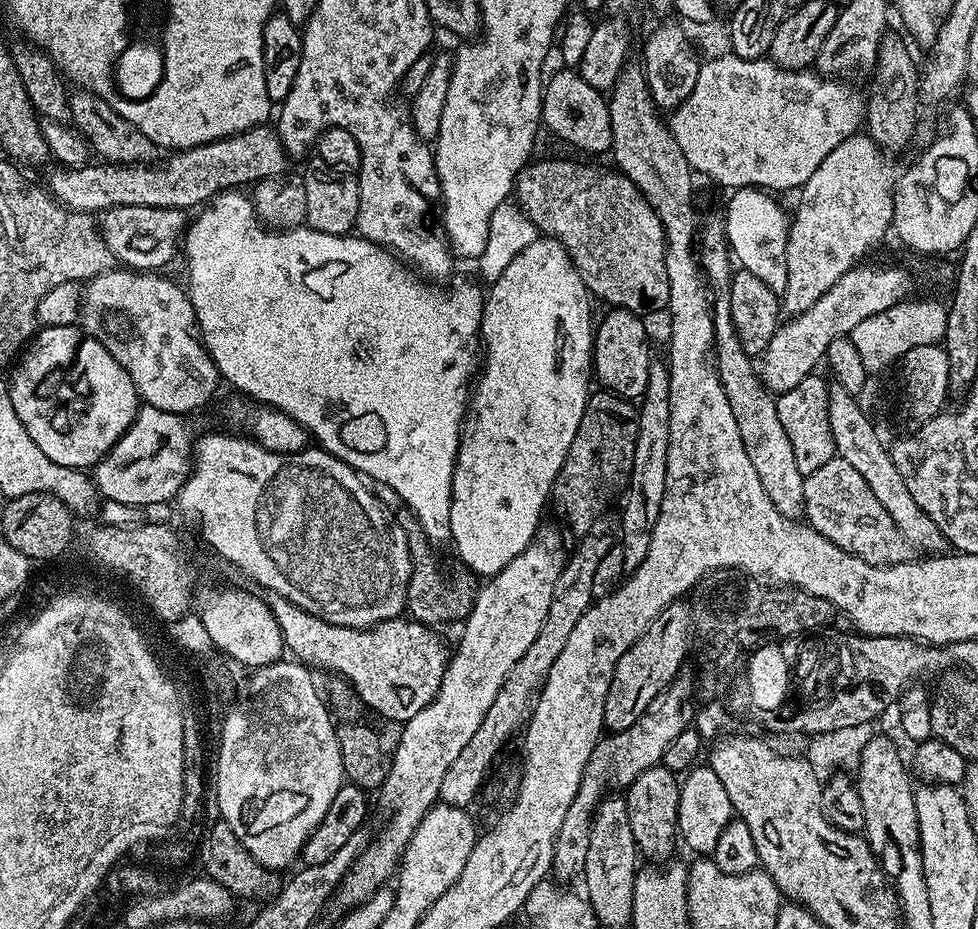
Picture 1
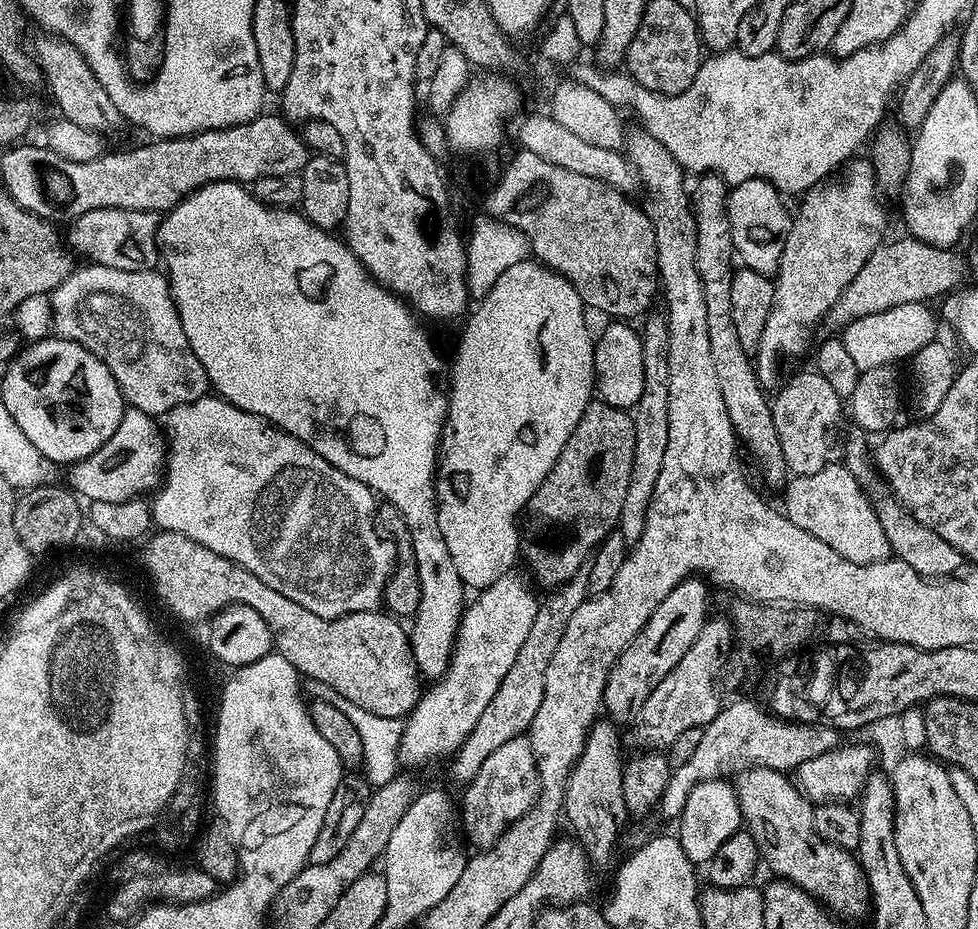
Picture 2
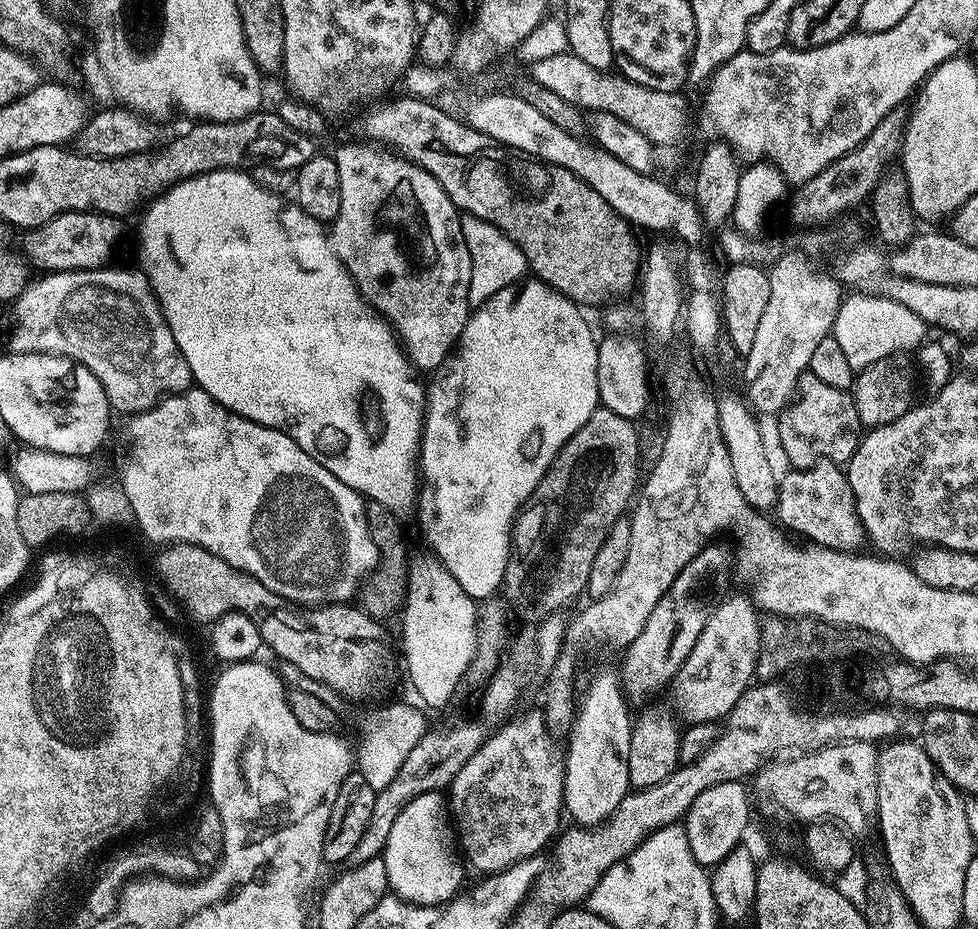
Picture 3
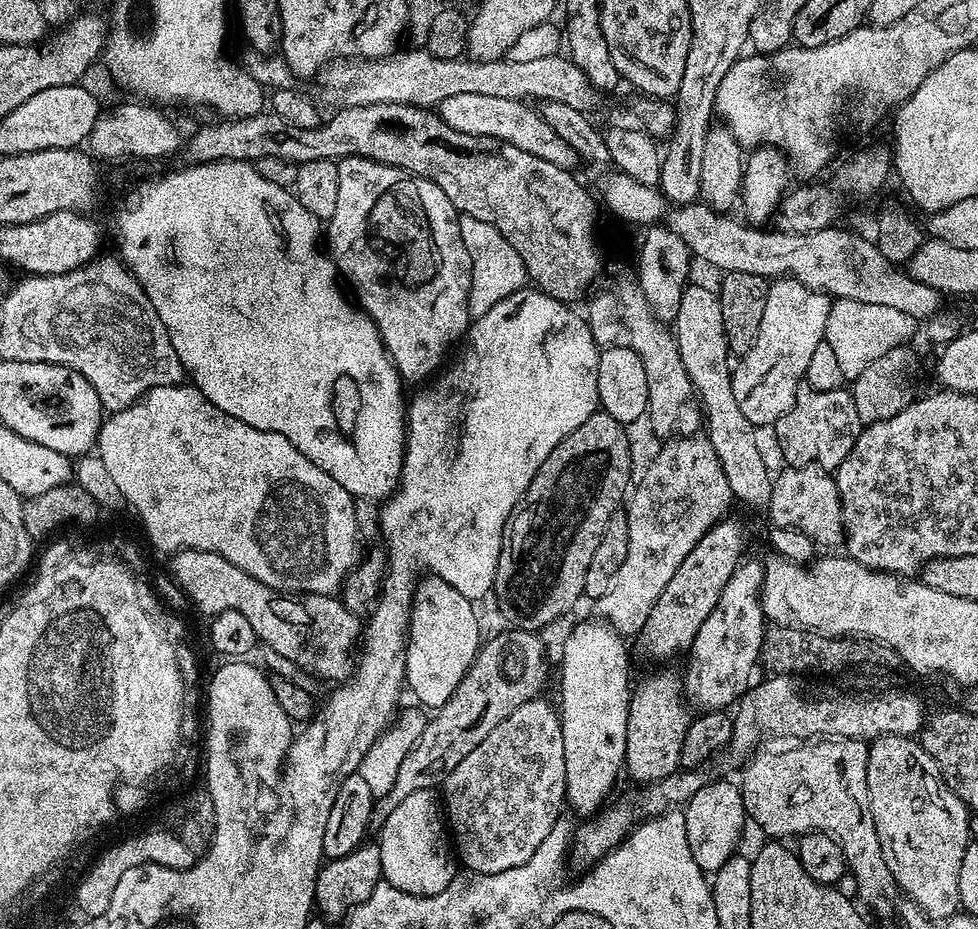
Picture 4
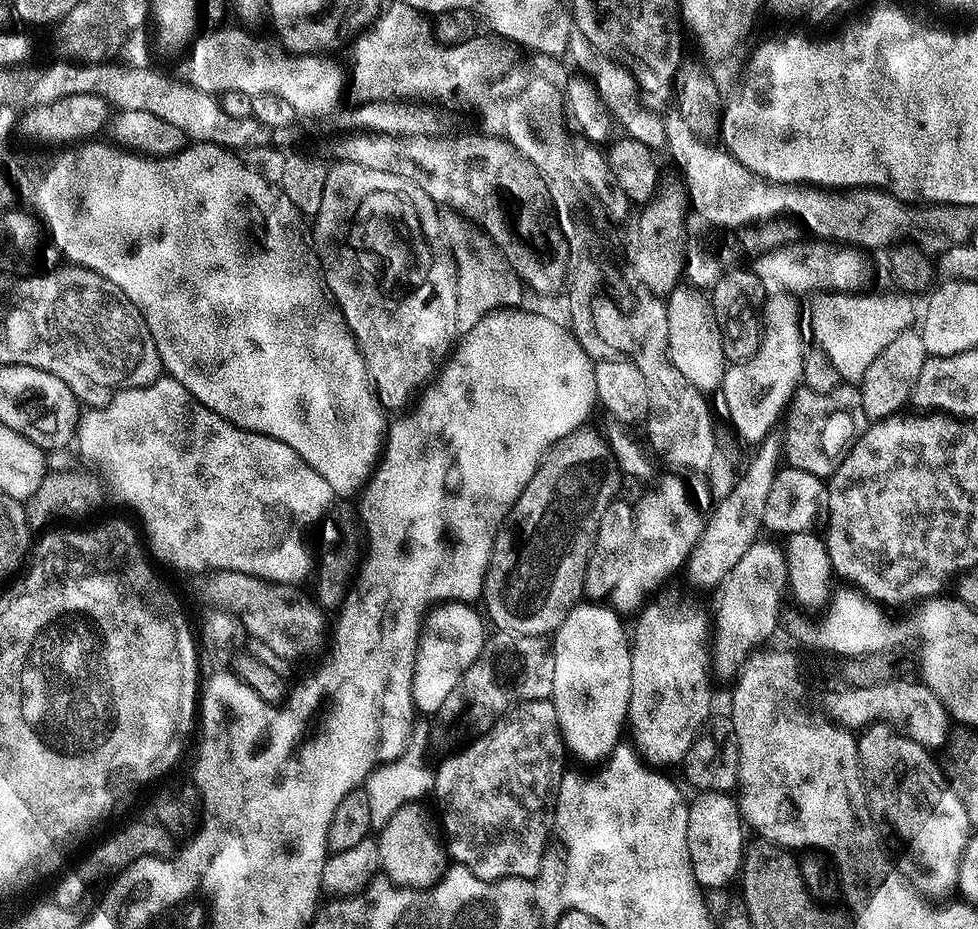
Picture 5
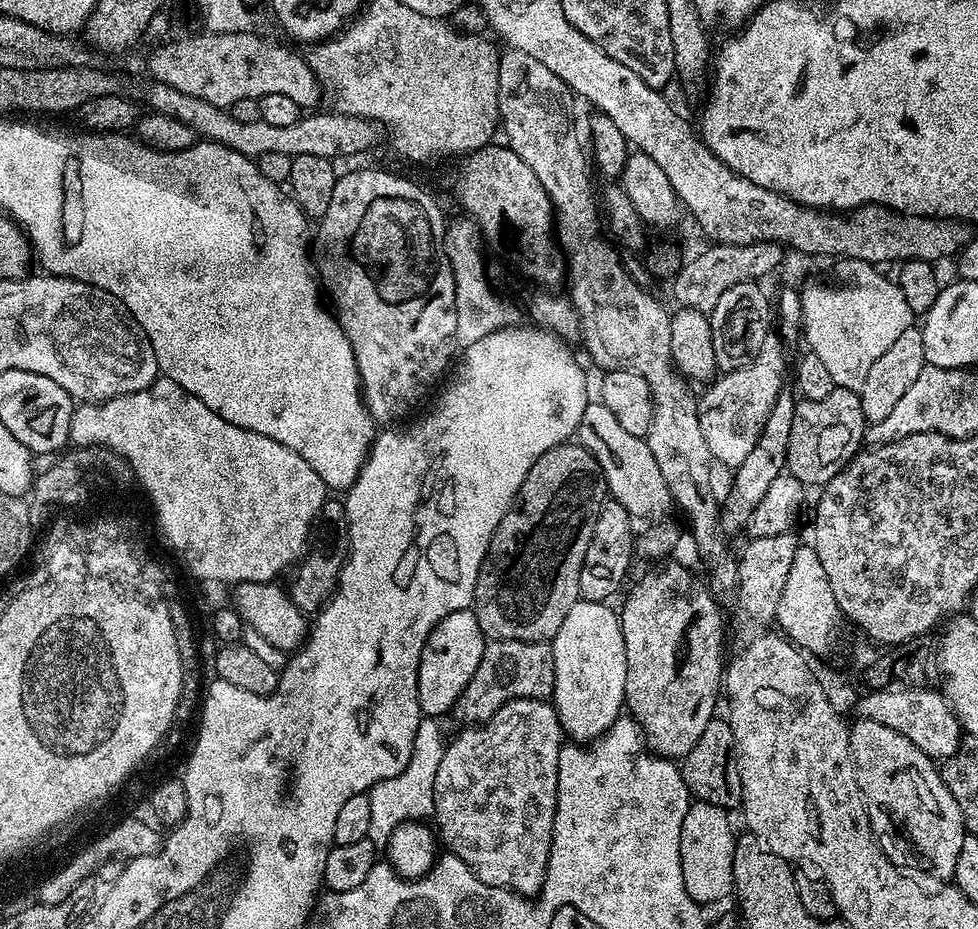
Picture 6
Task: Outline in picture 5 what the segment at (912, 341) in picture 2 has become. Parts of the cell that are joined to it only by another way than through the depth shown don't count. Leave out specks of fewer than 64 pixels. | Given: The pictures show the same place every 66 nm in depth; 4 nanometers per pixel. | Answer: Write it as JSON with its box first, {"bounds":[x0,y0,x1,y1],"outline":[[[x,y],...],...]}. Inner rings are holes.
{"bounds":[811,292,913,385],"outline":[[[833,292],[821,295],[817,299],[820,301],[812,308],[811,339],[813,336],[816,339],[813,340],[815,347],[821,348],[826,354],[826,358],[830,358],[830,362],[834,362],[841,381],[845,384],[859,385],[861,378],[864,377],[870,366],[870,362],[874,362],[874,358],[878,358],[878,354],[882,354],[882,350],[886,350],[886,346],[890,346],[890,342],[894,342],[894,338],[898,338],[898,334],[909,331],[913,327],[912,308],[904,301],[907,299],[903,295],[895,294],[896,296],[886,297],[872,295]]]}

